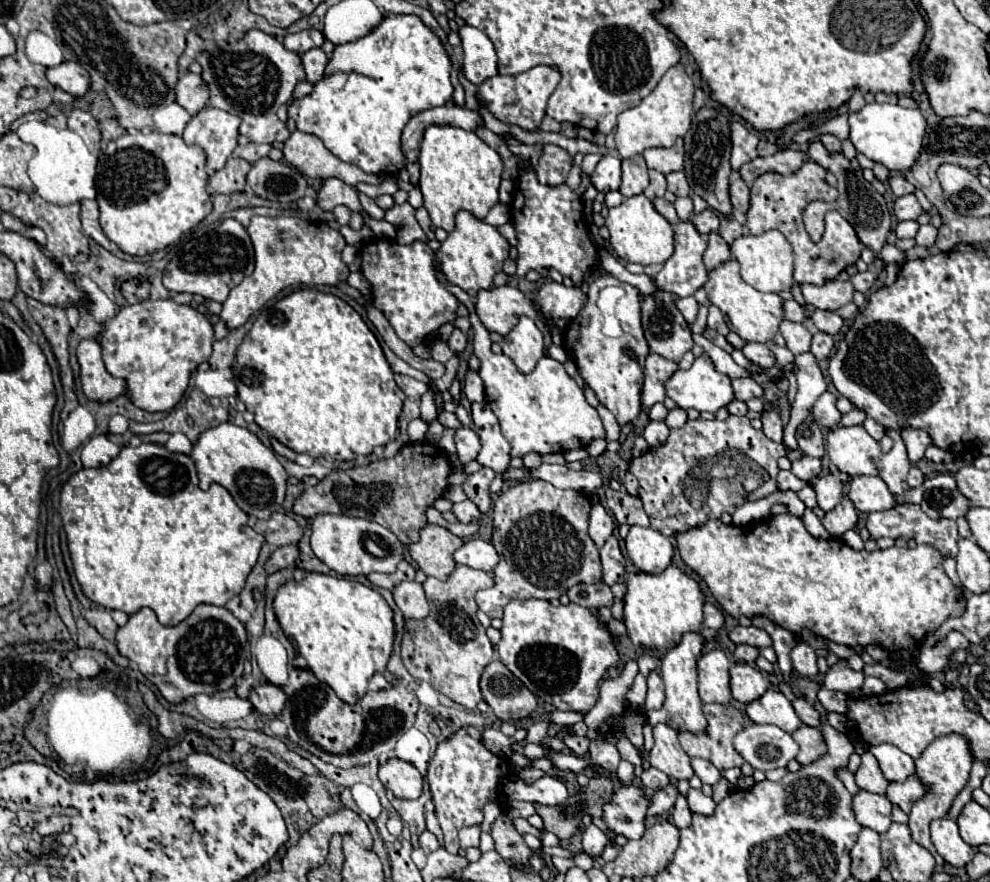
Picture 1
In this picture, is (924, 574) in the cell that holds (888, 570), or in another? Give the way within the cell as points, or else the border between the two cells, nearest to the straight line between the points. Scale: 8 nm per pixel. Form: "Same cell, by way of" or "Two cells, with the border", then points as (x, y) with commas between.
Same cell, by way of (908, 574)

